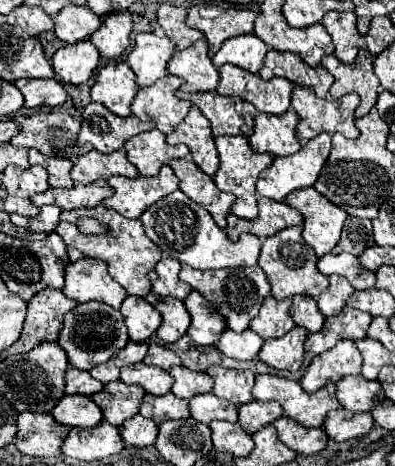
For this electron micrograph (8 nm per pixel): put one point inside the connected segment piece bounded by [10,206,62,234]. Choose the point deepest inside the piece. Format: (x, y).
(47, 220)

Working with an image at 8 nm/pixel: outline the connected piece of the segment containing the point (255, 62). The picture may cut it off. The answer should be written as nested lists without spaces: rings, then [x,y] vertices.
[[[242,34],[226,40],[222,48],[212,58],[214,66],[220,68],[222,64],[234,64],[248,72],[258,72],[262,68],[262,60],[268,52],[268,46],[254,34]]]

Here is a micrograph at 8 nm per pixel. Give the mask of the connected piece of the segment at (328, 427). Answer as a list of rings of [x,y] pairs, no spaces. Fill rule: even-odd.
[[[338,408],[326,416],[324,430],[326,430],[328,438],[332,438],[336,442],[346,442],[346,440],[368,434],[372,424],[374,424],[374,420],[366,412],[354,414],[354,412],[348,412],[344,408]]]

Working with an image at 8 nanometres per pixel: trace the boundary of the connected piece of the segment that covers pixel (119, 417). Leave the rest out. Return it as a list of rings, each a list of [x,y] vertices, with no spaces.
[[[116,380],[116,382],[104,384],[104,388],[98,394],[94,394],[92,400],[100,406],[104,418],[110,424],[120,426],[124,420],[138,414],[144,394],[146,392],[140,386],[134,386],[134,384],[128,386],[120,380]]]

